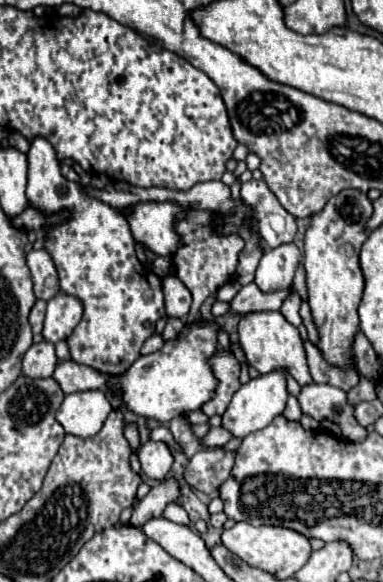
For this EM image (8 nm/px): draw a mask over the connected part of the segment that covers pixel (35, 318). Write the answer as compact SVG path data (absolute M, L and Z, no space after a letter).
M37 301L29 313L29 323L31 323L31 329L33 329L33 341L35 343L41 343L43 337L41 337L41 329L43 329L43 317L45 317L45 301Z

